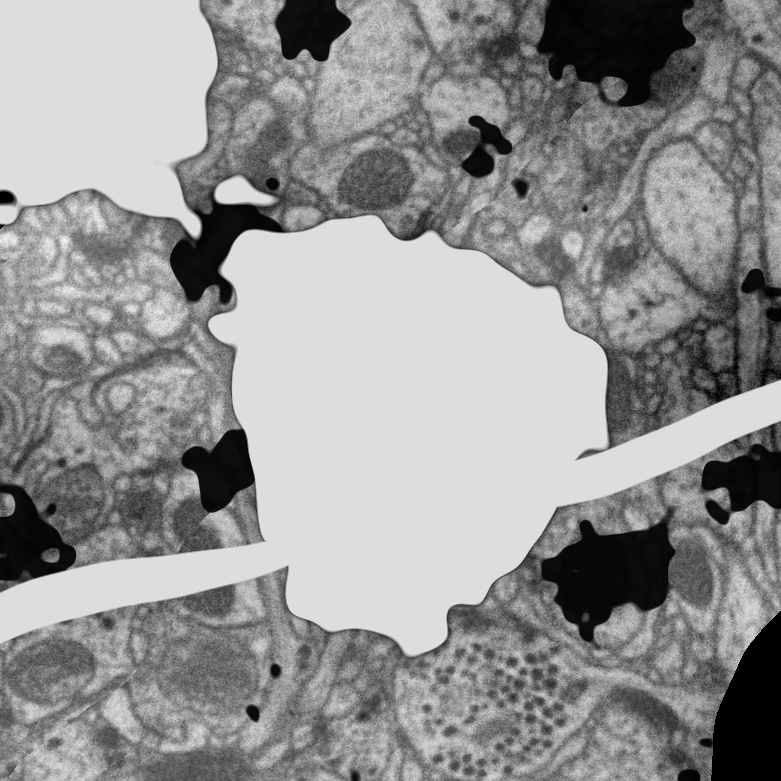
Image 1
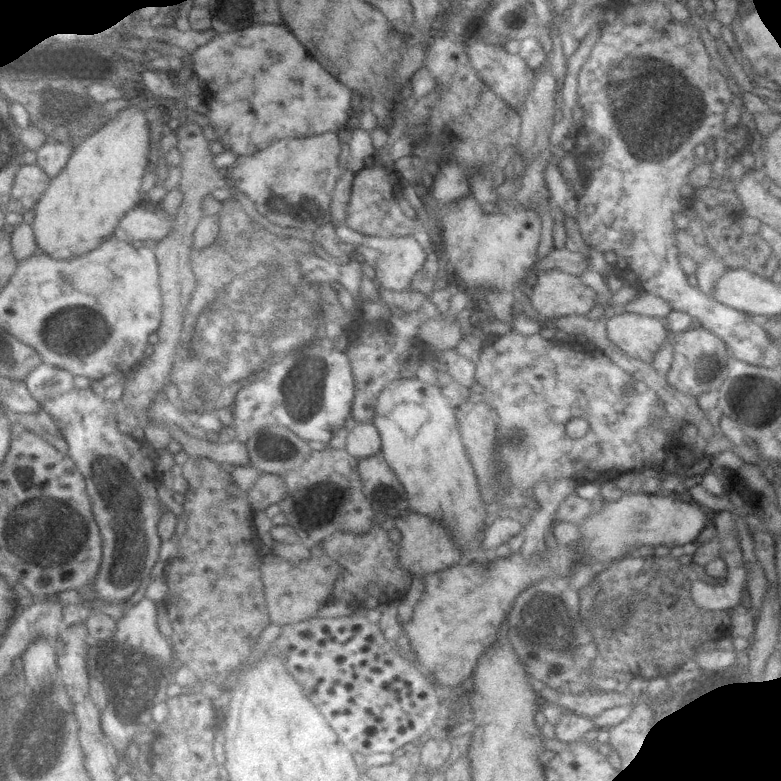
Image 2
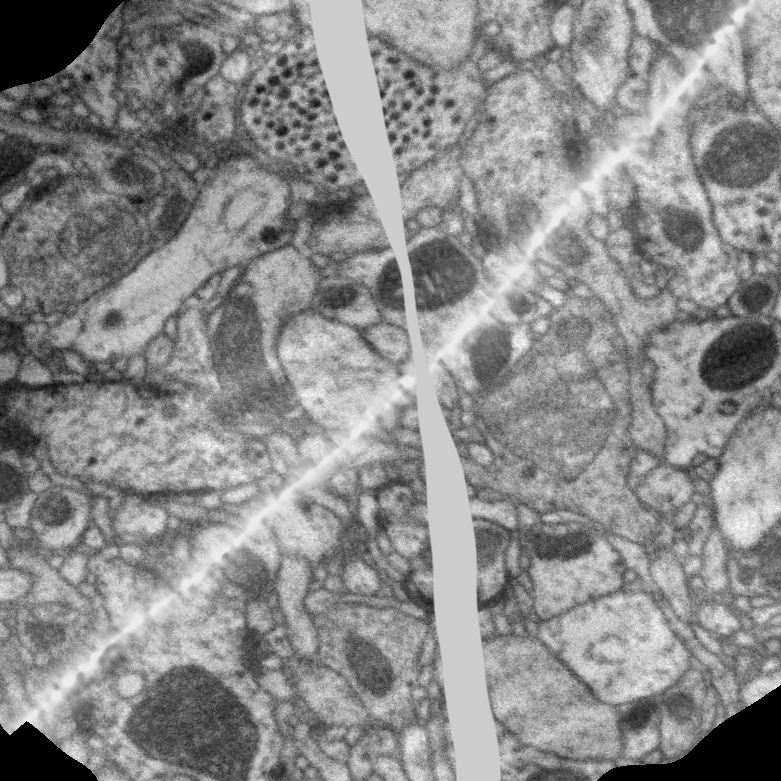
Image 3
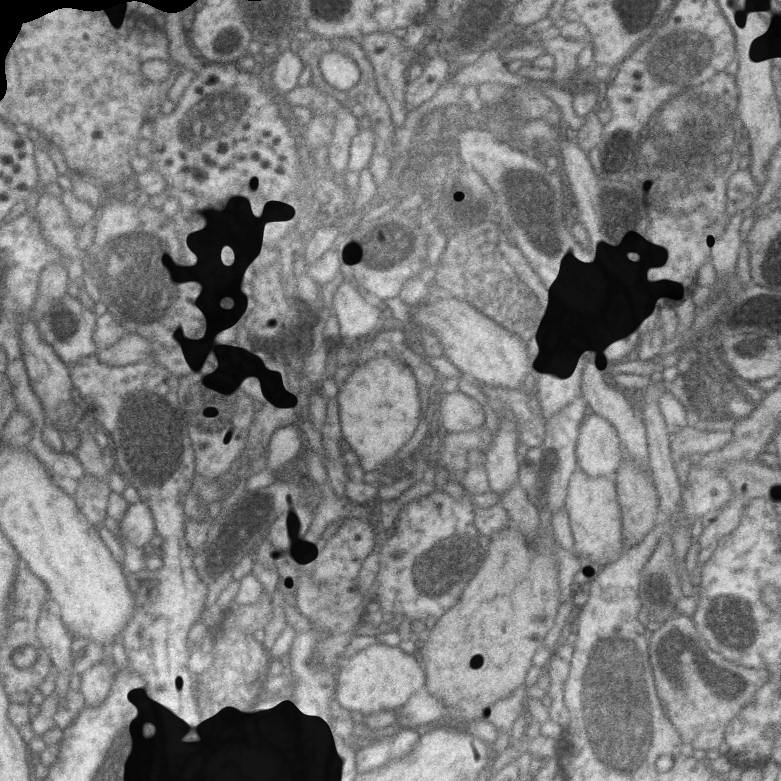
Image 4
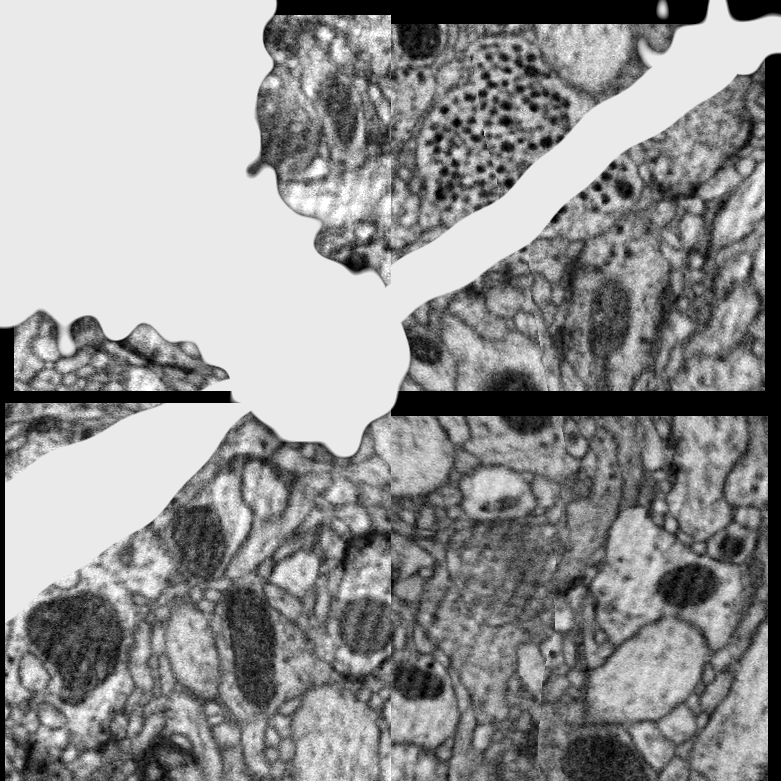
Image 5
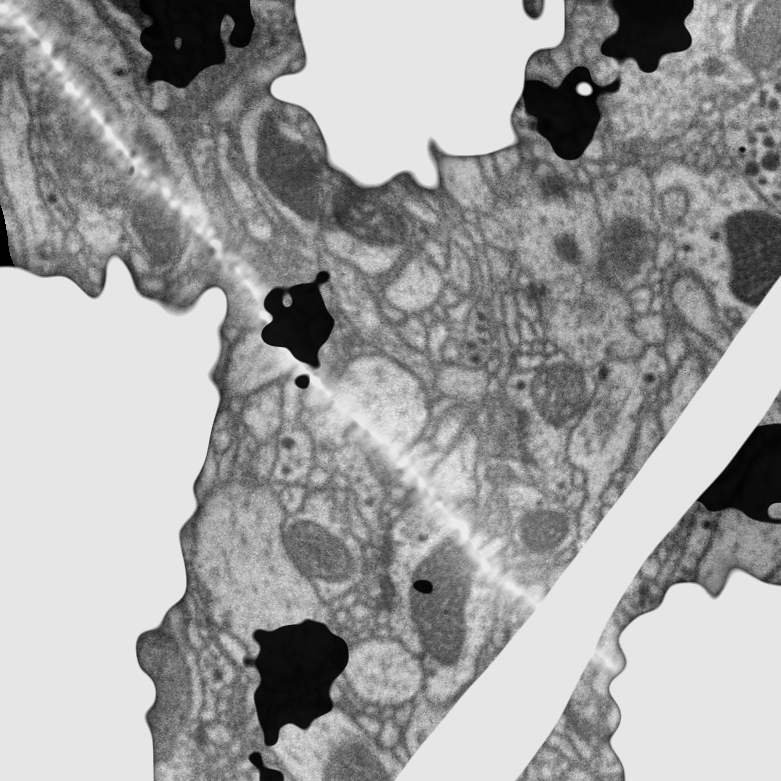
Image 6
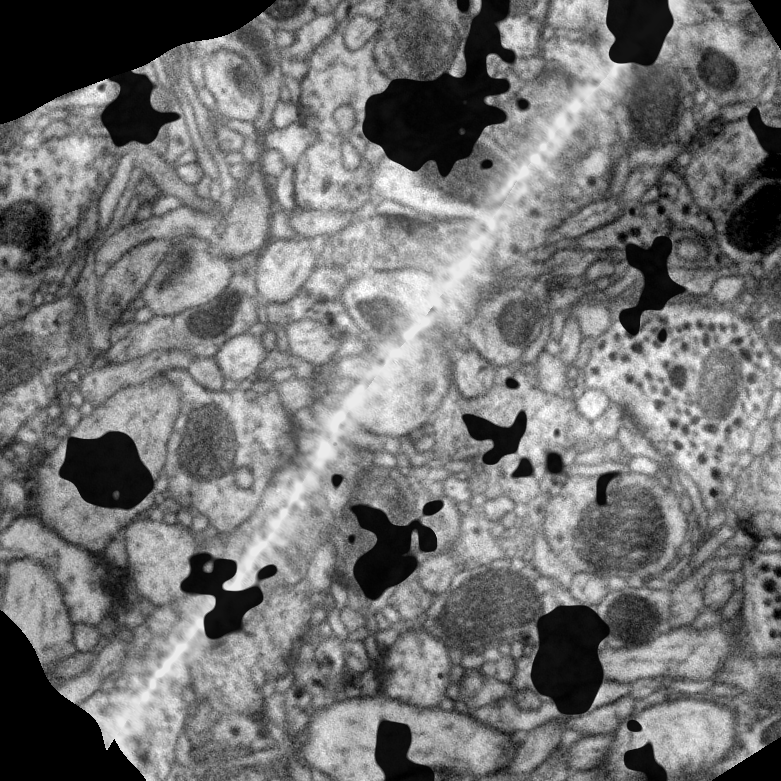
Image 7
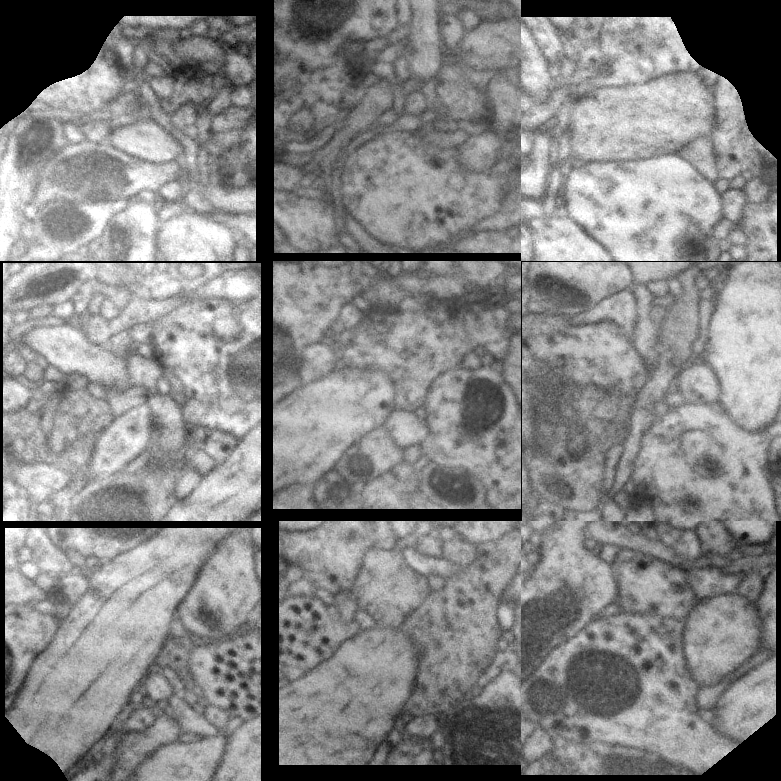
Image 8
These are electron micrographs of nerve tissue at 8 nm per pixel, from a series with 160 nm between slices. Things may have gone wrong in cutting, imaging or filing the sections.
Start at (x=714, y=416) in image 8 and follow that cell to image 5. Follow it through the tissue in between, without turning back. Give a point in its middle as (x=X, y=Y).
(x=647, y=578)

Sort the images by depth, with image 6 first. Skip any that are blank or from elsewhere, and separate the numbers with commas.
6, 4, 7, 1, 5, 3, 2, 8

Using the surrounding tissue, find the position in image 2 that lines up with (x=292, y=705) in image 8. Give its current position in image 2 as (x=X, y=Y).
(x=317, y=733)

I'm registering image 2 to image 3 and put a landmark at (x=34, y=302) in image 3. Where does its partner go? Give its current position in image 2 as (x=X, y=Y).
(x=686, y=566)

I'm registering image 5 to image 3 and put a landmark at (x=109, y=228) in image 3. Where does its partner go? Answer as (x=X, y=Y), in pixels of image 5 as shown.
(x=282, y=129)

